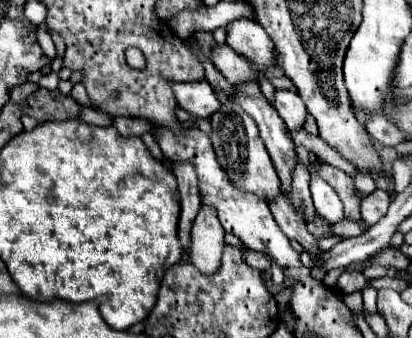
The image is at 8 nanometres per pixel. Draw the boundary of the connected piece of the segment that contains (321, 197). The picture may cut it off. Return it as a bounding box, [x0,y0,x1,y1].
[311,176,343,224]

